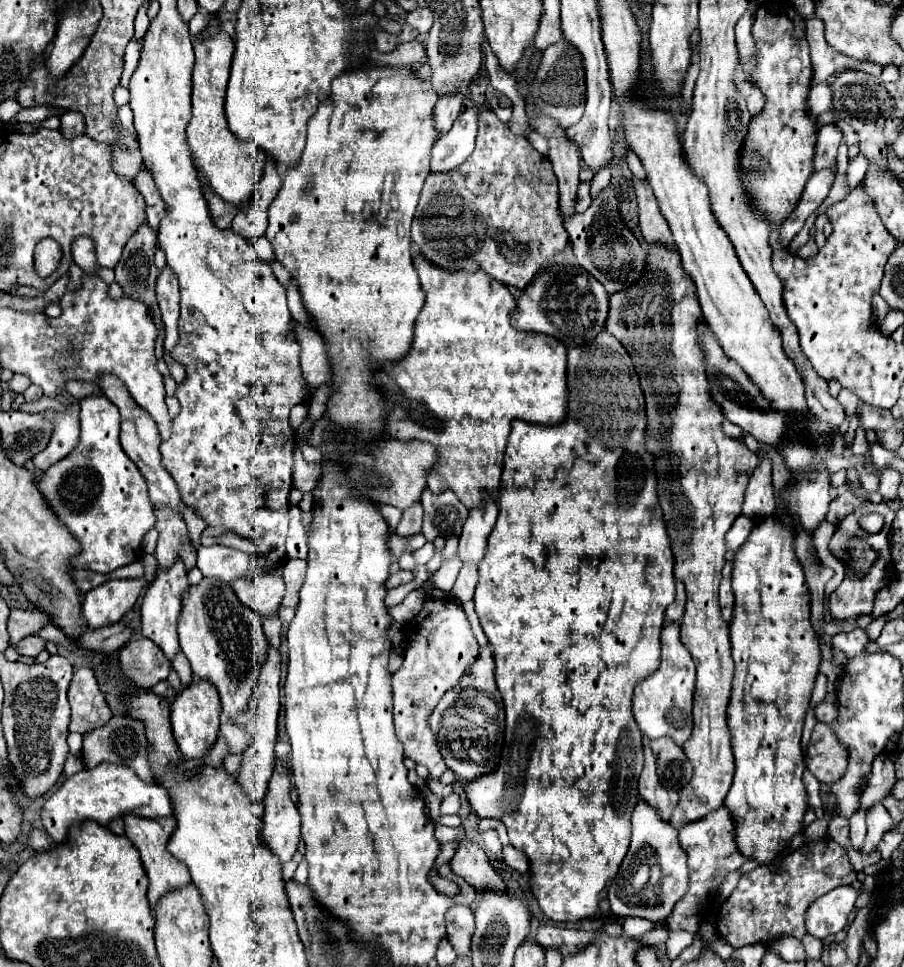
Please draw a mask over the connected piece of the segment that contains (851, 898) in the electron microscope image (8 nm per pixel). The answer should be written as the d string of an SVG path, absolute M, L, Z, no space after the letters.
M867 875L862 881L862 891L849 885L842 885L822 895L812 903L806 915L806 929L812 937L826 939L842 931L861 893L875 889L875 879Z

